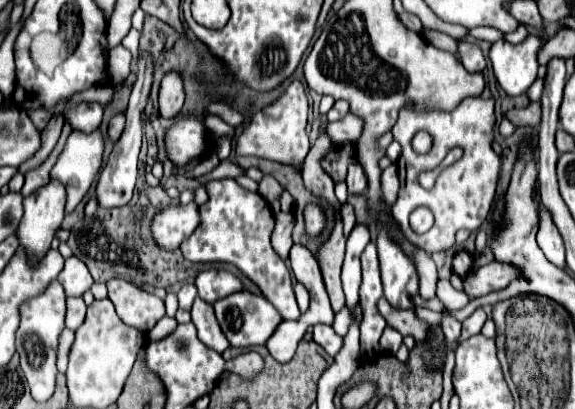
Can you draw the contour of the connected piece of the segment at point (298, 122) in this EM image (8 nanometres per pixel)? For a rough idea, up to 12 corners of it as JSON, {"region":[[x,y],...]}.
{"region":[[293,81],[253,115],[235,155],[283,165],[309,153],[307,95]]}

